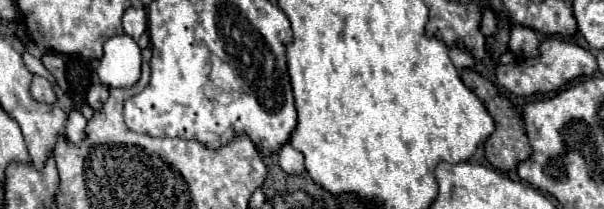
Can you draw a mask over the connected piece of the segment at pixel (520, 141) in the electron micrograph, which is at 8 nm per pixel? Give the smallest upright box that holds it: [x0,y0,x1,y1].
[462,69,532,173]

